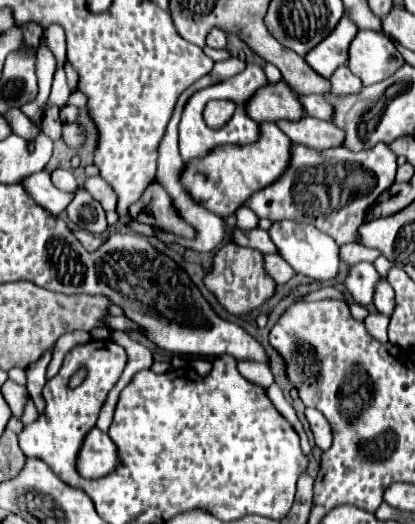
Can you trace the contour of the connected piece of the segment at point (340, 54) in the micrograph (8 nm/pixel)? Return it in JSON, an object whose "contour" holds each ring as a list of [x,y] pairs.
{"contour":[[[342,17],[340,23],[336,25],[336,29],[324,41],[320,41],[320,45],[316,45],[316,49],[312,49],[312,53],[308,53],[304,57],[306,63],[312,65],[312,69],[320,77],[328,79],[340,65],[346,63],[348,45],[354,39],[356,31],[358,31],[358,27],[348,17]]]}

